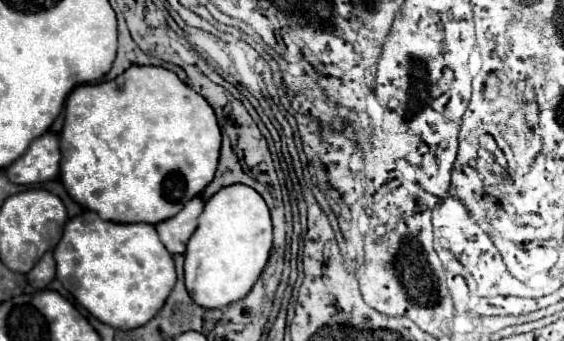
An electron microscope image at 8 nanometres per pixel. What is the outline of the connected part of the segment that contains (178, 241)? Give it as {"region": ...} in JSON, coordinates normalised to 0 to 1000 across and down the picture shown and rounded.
{"region":[[[344,578],[330,595],[330,607],[305,642],[294,642],[277,660],[277,677],[284,689],[284,707],[301,742],[326,742],[330,713],[337,689],[351,666],[351,636],[362,613],[362,589],[355,578]]]}

